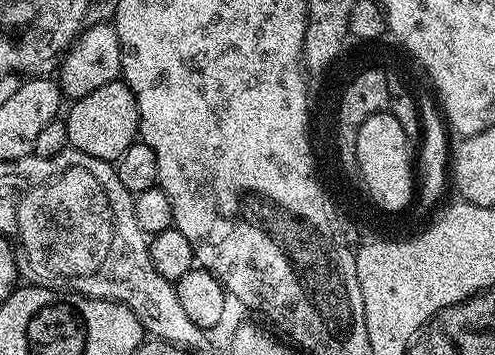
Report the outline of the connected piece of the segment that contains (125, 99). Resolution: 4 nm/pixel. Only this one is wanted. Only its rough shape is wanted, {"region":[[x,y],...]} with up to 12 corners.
{"region":[[123,80],[69,105],[71,148],[115,163],[140,132]]}

